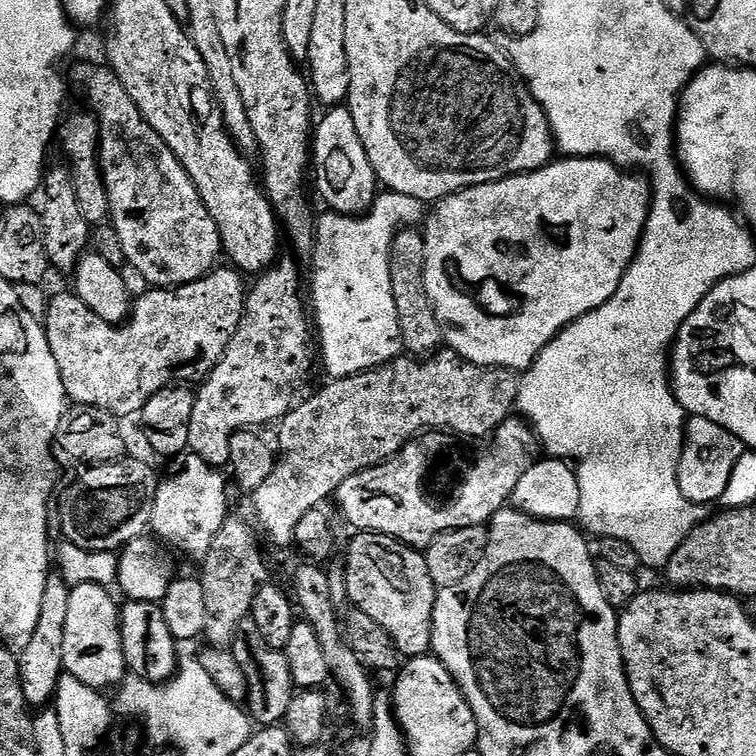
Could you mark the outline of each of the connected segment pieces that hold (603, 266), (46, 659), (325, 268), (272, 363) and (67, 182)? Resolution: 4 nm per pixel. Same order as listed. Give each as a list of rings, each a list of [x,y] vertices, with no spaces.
[[[560,158],[560,161],[558,160],[549,162],[545,168],[539,168],[537,172],[524,172],[521,176],[507,176],[505,180],[493,184],[462,188],[453,196],[435,201],[433,208],[436,209],[433,212],[431,209],[423,221],[424,290],[428,295],[428,301],[432,304],[432,313],[444,327],[443,343],[461,360],[467,360],[468,363],[476,364],[480,368],[507,370],[513,374],[523,373],[563,328],[570,326],[578,318],[598,310],[598,306],[610,302],[610,298],[618,290],[626,270],[636,256],[636,249],[640,247],[640,236],[648,221],[649,185],[639,175],[621,170],[606,158]]]
[[[59,575],[48,577],[45,593],[42,596],[38,624],[26,649],[18,656],[20,665],[20,690],[24,695],[25,705],[40,710],[53,699],[60,677],[64,675],[62,658],[62,634],[66,628],[66,605],[70,602],[70,588]]]
[[[387,190],[381,191],[376,199],[372,201],[371,209],[359,216],[341,216],[339,214],[327,214],[316,220],[316,235],[314,237],[314,247],[310,253],[312,259],[312,300],[310,296],[310,308],[314,313],[314,332],[320,335],[320,360],[324,363],[324,368],[329,373],[331,379],[341,380],[347,376],[357,376],[363,372],[369,372],[372,368],[380,368],[384,364],[389,364],[391,360],[397,359],[401,355],[402,345],[400,343],[400,331],[398,330],[398,316],[394,310],[394,294],[390,294],[390,266],[388,265],[388,254],[390,246],[397,232],[401,228],[411,225],[412,220],[423,221],[426,216],[426,208],[421,201],[410,198],[406,194],[398,194]]]
[[[273,263],[271,268],[265,268],[263,272],[255,277],[256,285],[247,289],[244,298],[244,313],[242,320],[238,322],[238,328],[234,330],[234,338],[230,338],[230,346],[226,346],[226,354],[222,354],[222,358],[214,366],[214,370],[208,376],[204,377],[202,383],[195,389],[192,413],[189,414],[188,420],[188,445],[191,455],[202,463],[220,466],[228,459],[228,444],[236,432],[245,430],[260,430],[263,424],[275,425],[283,420],[285,412],[290,407],[288,401],[288,391],[291,390],[292,384],[296,384],[300,380],[300,375],[308,368],[308,332],[310,336],[310,312],[306,307],[306,300],[300,297],[300,274],[292,264]]]
[[[67,167],[51,168],[45,171],[40,185],[32,191],[30,207],[40,225],[40,241],[44,247],[44,258],[62,271],[71,273],[85,255],[90,244],[90,225],[80,209],[80,199],[76,196],[76,186]]]

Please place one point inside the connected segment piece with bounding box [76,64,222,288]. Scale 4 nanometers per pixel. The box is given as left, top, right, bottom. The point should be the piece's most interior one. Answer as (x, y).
(166, 235)

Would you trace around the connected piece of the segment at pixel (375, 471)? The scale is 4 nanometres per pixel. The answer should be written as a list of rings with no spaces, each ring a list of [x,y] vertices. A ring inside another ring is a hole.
[[[523,419],[503,420],[485,443],[489,444],[473,460],[456,460],[453,464],[448,461],[448,440],[449,437],[444,434],[421,434],[389,460],[383,460],[378,466],[346,478],[346,482],[338,486],[334,497],[334,504],[340,507],[341,518],[350,527],[356,528],[352,530],[357,533],[373,532],[379,536],[389,536],[395,543],[412,550],[427,549],[437,536],[447,532],[487,525],[494,518],[494,514],[501,512],[511,501],[522,474],[534,463],[534,433]],[[428,464],[436,464],[436,468],[428,472]],[[428,476],[436,480],[436,484],[428,484]]]

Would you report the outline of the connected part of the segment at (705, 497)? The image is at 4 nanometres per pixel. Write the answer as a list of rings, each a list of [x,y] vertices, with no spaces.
[[[688,416],[684,425],[684,447],[680,449],[680,461],[676,463],[676,481],[678,490],[682,490],[682,498],[686,498],[690,504],[701,506],[712,506],[719,502],[722,490],[726,490],[726,482],[730,482],[730,474],[734,474],[740,454],[736,437],[722,430],[718,422]]]

